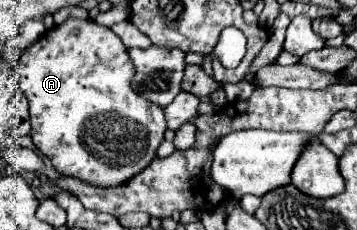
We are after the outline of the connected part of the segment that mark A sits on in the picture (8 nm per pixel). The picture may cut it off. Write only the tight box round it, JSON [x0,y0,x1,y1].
[16,19,168,187]

